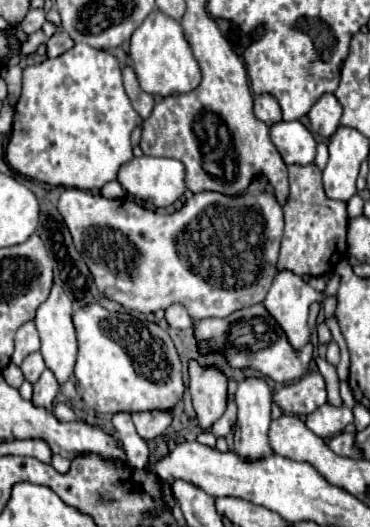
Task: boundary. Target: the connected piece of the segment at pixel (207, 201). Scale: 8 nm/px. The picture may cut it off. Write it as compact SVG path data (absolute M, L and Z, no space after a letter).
M264 176L254 178L248 188L236 196L212 190L198 192L182 210L166 216L146 210L128 198L108 200L100 194L78 188L66 188L62 192L58 210L74 238L76 250L90 268L98 290L128 310L152 314L178 302L186 306L192 320L226 318L236 310L260 304L276 276L284 218L282 206L274 196L274 188Z

